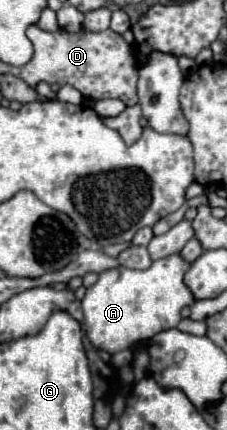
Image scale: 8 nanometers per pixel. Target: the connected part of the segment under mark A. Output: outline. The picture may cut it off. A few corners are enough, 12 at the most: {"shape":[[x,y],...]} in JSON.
{"shape":[[181,254],[101,272],[81,300],[93,348],[115,354],[195,302]]}

